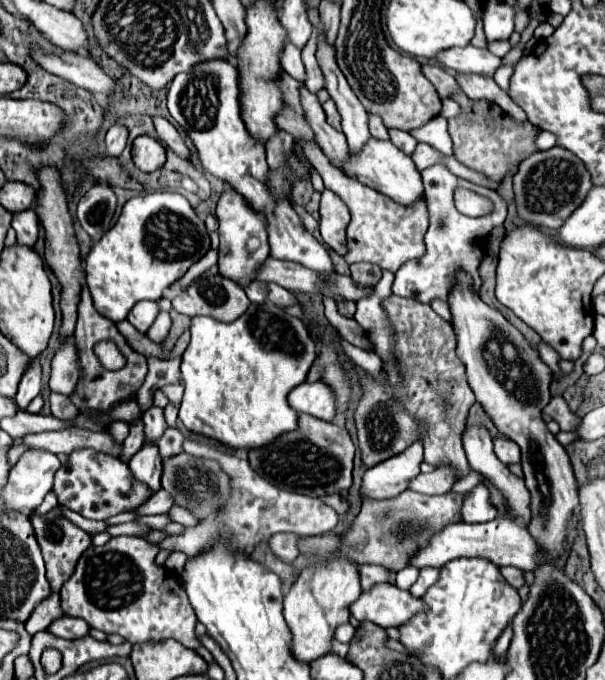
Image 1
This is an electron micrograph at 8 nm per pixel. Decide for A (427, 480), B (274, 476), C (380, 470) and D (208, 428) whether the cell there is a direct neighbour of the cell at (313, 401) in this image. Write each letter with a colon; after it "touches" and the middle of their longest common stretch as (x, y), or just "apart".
A: apart
B: touches (316, 417)
C: apart
D: touches (288, 394)

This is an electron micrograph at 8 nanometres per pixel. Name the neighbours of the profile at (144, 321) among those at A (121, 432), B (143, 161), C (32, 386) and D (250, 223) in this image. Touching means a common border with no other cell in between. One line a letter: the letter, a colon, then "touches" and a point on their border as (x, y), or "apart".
A: apart
B: apart
C: apart
D: apart

